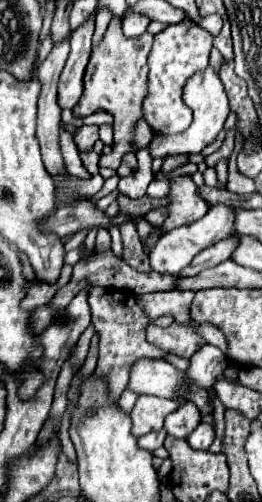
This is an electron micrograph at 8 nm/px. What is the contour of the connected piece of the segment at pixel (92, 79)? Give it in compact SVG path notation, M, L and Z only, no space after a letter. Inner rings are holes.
M114 16L102 42L90 52L90 62L84 72L84 94L72 114L76 118L84 118L94 114L96 110L104 110L114 116L112 156L102 156L98 162L100 168L118 170L122 156L134 152L134 130L138 120L142 118L142 100L148 92L148 52L152 48L152 40L154 36L150 36L148 32L138 38L126 38L120 28L120 18Z

